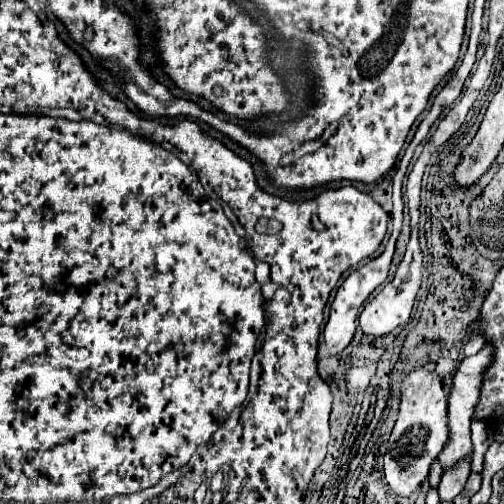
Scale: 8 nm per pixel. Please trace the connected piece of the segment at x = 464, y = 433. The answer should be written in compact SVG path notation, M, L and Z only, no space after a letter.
M485 343L485 347L473 355L473 357L465 357L453 377L453 387L451 387L451 395L449 395L449 411L447 411L447 429L449 429L449 441L445 445L445 449L439 455L439 461L443 465L443 469L451 467L455 461L459 461L461 457L465 457L473 445L471 445L471 433L469 433L469 423L471 423L471 411L475 411L475 403L479 401L479 383L483 383L483 371L487 371L487 363L491 361L491 345Z

